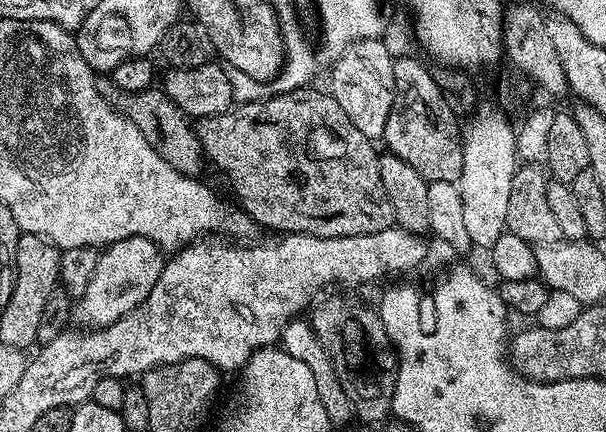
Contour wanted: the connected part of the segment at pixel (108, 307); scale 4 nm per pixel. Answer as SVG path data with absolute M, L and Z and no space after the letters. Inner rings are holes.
M146 237L123 239L108 246L98 256L95 263L95 275L91 275L91 283L87 283L87 291L76 298L71 314L78 326L89 329L102 329L115 323L120 317L125 317L139 303L147 299L151 287L155 287L155 279L163 271L167 257L162 249Z

